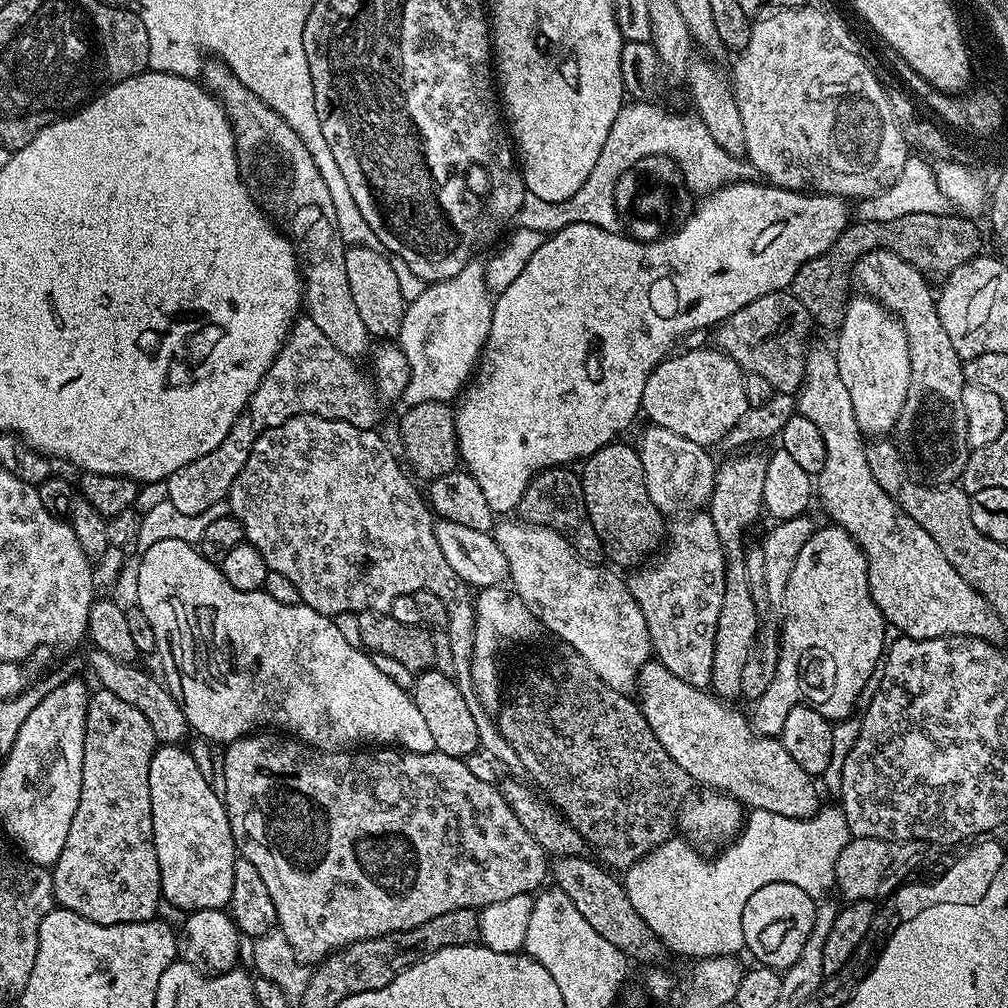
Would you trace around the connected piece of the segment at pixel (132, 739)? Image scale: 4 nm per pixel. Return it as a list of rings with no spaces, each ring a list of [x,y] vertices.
[[[105,688],[89,695],[82,754],[82,794],[78,798],[78,810],[74,810],[74,822],[70,822],[70,834],[66,834],[66,846],[50,868],[52,895],[59,907],[102,926],[157,919],[162,897],[148,781],[150,758],[157,747],[150,722],[146,722],[146,717],[134,710],[130,702],[122,702],[122,698]]]

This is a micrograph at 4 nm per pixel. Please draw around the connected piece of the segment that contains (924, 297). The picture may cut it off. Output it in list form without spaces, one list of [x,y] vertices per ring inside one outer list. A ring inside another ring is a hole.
[[[885,248],[862,254],[852,268],[855,283],[860,283],[865,293],[877,300],[883,308],[887,308],[899,320],[906,330],[906,338],[910,346],[910,390],[906,390],[906,402],[902,406],[902,414],[898,414],[898,422],[894,429],[894,443],[902,454],[904,463],[917,477],[923,478],[933,486],[952,486],[964,475],[964,467],[970,455],[968,431],[966,430],[966,410],[962,406],[962,390],[966,383],[964,364],[954,350],[946,330],[942,330],[942,318],[936,309],[937,297],[930,285],[929,277],[923,276],[910,262],[898,258]]]

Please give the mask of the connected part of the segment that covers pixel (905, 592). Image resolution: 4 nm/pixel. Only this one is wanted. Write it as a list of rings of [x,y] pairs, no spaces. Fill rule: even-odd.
[[[813,343],[811,347],[807,349],[806,355],[804,357],[804,382],[800,386],[800,390],[798,393],[798,412],[799,415],[805,416],[806,418],[810,418],[810,422],[814,422],[815,424],[824,426],[822,427],[822,438],[826,438],[826,466],[824,469],[820,471],[818,479],[815,481],[814,488],[818,493],[818,500],[820,496],[820,504],[824,507],[824,512],[829,516],[831,523],[835,525],[835,527],[841,528],[842,530],[846,530],[854,539],[858,542],[858,546],[864,552],[864,557],[866,558],[866,562],[868,563],[868,585],[870,586],[870,594],[874,598],[874,602],[878,606],[878,610],[884,616],[885,621],[889,625],[892,624],[897,628],[897,633],[900,636],[909,636],[911,640],[933,640],[934,638],[938,638],[939,636],[973,636],[974,638],[978,638],[979,640],[986,640],[989,642],[1000,642],[1000,639],[1003,638],[1004,632],[1006,632],[1006,626],[1003,622],[998,618],[998,614],[992,607],[986,602],[986,598],[982,598],[982,594],[978,594],[978,590],[974,590],[974,586],[970,586],[970,582],[966,582],[966,578],[962,578],[962,574],[958,574],[958,570],[954,570],[954,566],[950,566],[950,562],[946,562],[946,554],[942,554],[942,549],[938,547],[938,542],[934,542],[934,538],[930,538],[930,534],[926,534],[926,530],[922,530],[922,526],[918,526],[918,522],[914,522],[914,518],[910,518],[910,514],[906,514],[901,510],[898,505],[894,502],[894,498],[890,498],[890,494],[886,494],[886,490],[882,490],[882,486],[878,486],[878,482],[874,482],[874,474],[870,474],[870,462],[866,462],[866,440],[862,435],[859,428],[852,426],[855,425],[856,419],[854,418],[854,405],[850,403],[850,393],[846,391],[846,385],[842,383],[842,378],[838,374],[838,362],[836,361],[835,351],[831,347],[823,348],[822,345]],[[828,424],[849,424],[849,428],[830,428]]]

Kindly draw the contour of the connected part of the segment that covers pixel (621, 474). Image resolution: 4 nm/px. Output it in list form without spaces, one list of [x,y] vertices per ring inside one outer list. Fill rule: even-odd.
[[[620,443],[602,446],[602,450],[583,461],[581,468],[584,469],[579,469],[578,475],[590,526],[594,526],[607,559],[612,559],[613,565],[621,564],[632,570],[644,562],[639,560],[646,559],[656,547],[661,547],[666,536],[666,516],[650,502],[650,494],[646,494],[639,451],[633,445],[631,448]]]

